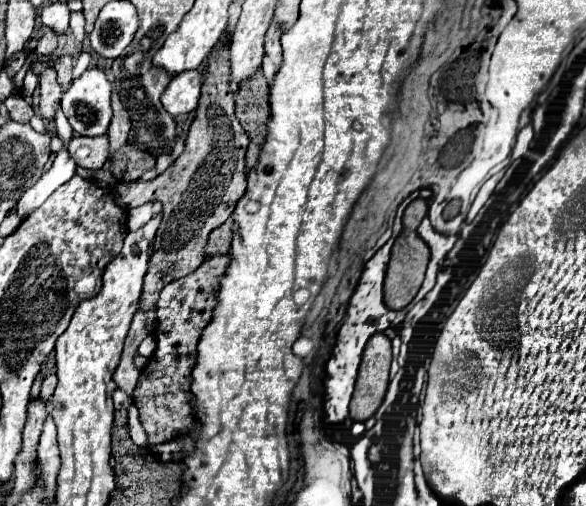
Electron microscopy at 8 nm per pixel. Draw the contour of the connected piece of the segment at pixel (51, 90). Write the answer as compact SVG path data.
M47 67L39 75L39 117L53 121L57 107L59 107L59 97L61 97L61 87L55 79L55 69Z

